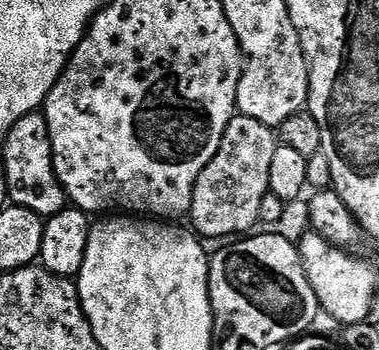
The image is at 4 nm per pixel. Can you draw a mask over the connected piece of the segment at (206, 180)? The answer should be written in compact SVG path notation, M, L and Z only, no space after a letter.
M240 113L229 120L225 136L221 136L221 148L217 148L217 156L205 164L193 188L189 222L192 222L190 225L196 235L204 239L231 240L256 229L261 200L265 200L271 189L269 168L273 165L276 145L276 131L261 124L261 120L253 120Z

